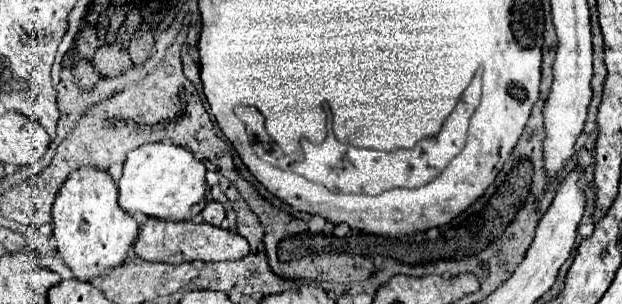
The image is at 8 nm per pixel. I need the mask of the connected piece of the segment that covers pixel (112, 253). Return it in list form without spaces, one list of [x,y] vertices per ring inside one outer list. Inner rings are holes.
[[[82,166],[66,178],[52,206],[52,224],[60,258],[74,272],[74,278],[84,282],[120,266],[138,234],[138,222],[118,204],[114,178],[96,166]]]

